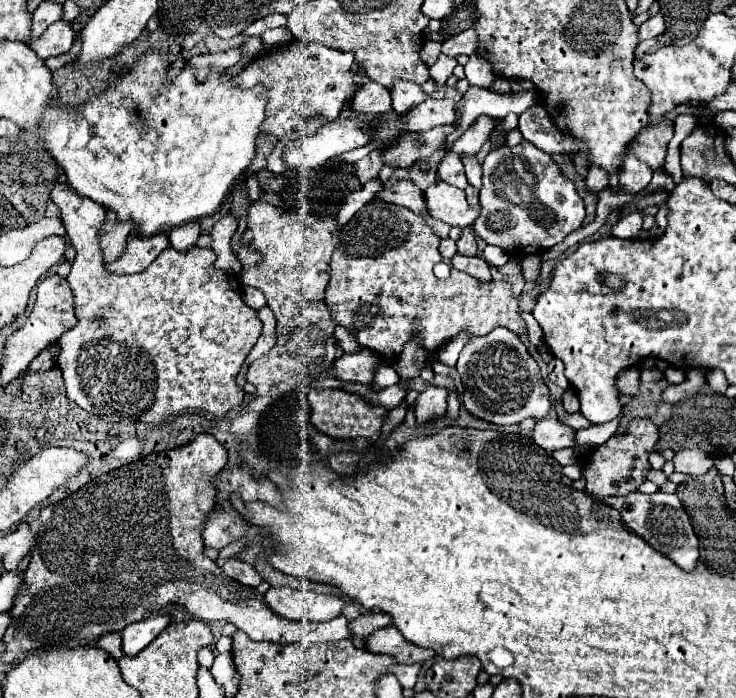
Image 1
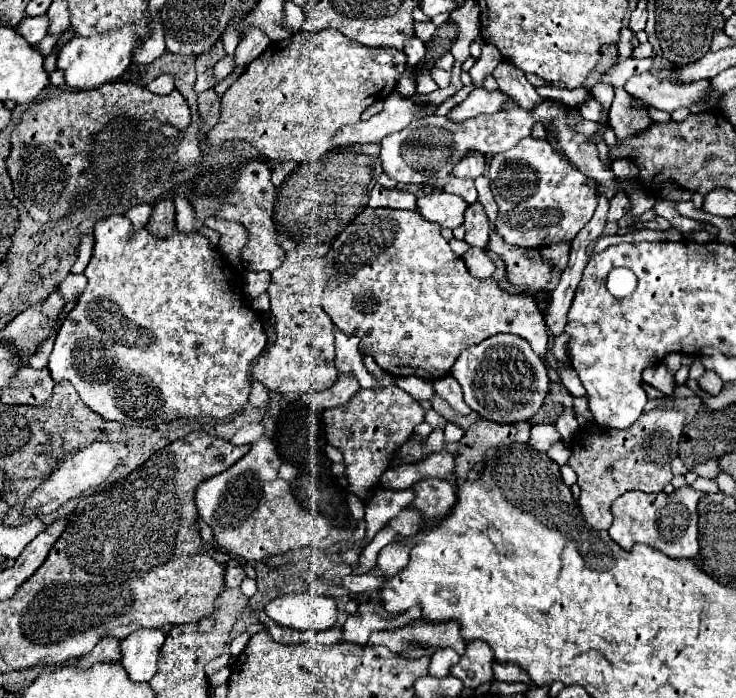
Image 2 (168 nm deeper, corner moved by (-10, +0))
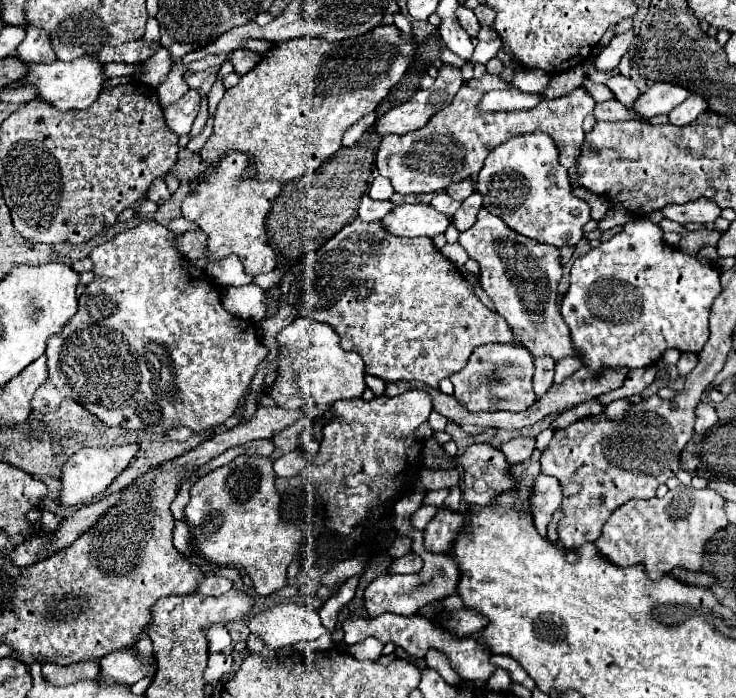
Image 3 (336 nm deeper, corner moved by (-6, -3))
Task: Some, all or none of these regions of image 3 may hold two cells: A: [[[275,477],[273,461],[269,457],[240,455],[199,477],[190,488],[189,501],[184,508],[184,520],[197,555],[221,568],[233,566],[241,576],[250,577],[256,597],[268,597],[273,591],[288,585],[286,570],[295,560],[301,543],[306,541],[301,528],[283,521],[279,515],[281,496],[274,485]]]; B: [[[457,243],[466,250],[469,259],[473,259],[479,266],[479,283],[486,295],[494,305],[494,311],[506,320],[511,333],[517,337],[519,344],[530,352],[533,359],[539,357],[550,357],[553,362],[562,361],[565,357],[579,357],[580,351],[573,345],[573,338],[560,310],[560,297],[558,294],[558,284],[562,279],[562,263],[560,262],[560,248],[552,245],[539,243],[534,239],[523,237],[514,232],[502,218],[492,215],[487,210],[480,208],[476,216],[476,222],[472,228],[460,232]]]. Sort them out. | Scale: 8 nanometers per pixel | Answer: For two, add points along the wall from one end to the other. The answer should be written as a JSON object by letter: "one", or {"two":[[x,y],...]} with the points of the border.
{"A":"one","B":"one"}

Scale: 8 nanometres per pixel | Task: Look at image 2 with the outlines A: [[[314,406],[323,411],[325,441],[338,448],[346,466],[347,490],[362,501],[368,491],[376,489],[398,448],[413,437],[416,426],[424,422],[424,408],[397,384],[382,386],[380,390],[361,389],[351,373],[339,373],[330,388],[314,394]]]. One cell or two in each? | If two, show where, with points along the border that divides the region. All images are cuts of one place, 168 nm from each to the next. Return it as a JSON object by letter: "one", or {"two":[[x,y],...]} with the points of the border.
{"A":{"two":[[360,389],[345,403],[327,407],[323,411]]}}

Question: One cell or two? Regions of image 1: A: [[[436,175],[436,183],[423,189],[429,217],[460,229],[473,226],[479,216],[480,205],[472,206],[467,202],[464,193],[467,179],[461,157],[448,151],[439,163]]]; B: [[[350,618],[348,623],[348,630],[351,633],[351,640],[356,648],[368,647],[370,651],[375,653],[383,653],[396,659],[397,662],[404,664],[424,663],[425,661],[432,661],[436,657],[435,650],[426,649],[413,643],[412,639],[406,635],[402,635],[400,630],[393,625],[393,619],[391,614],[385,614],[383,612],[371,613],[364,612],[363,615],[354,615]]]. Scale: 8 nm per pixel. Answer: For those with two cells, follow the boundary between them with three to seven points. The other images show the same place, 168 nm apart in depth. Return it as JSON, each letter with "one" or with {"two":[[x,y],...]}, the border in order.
{"A":{"two":[[437,181],[445,181],[463,190]]},"B":{"two":[[392,625],[375,629],[365,639],[366,646]]}}

